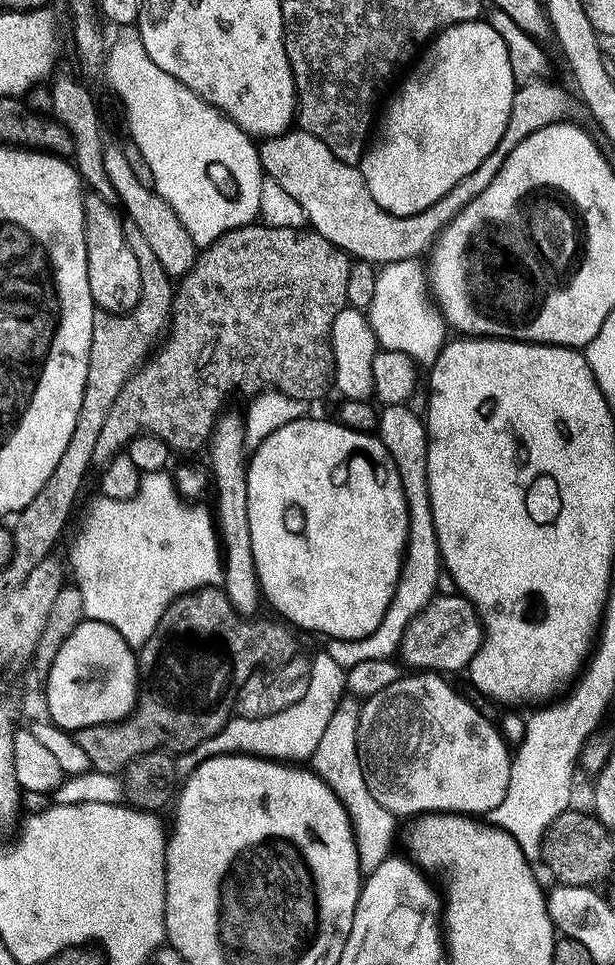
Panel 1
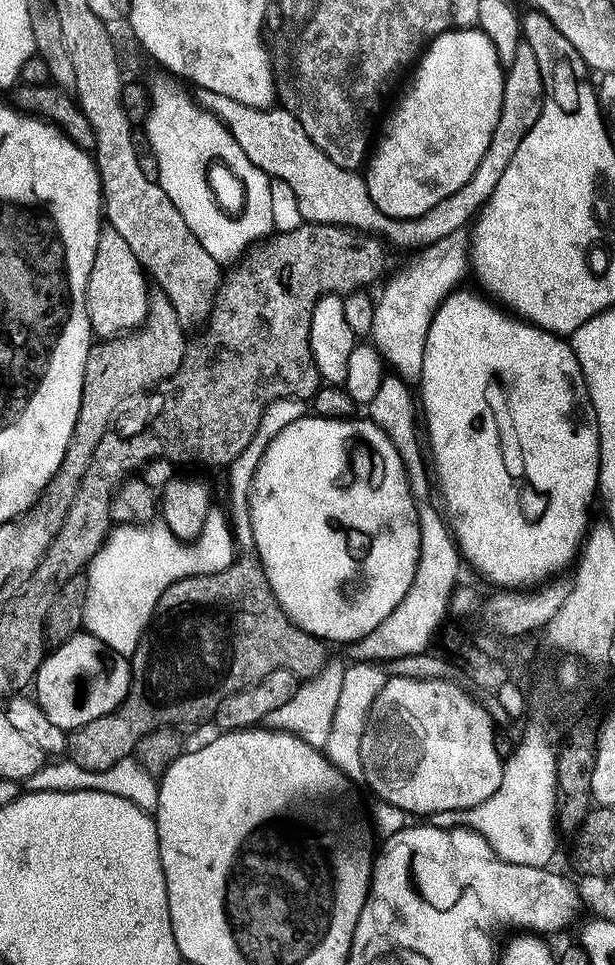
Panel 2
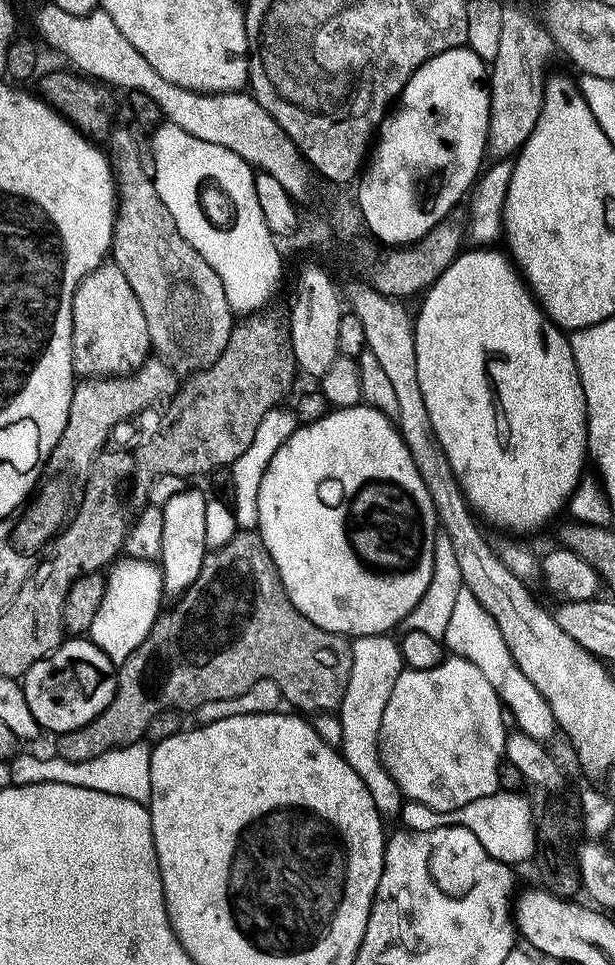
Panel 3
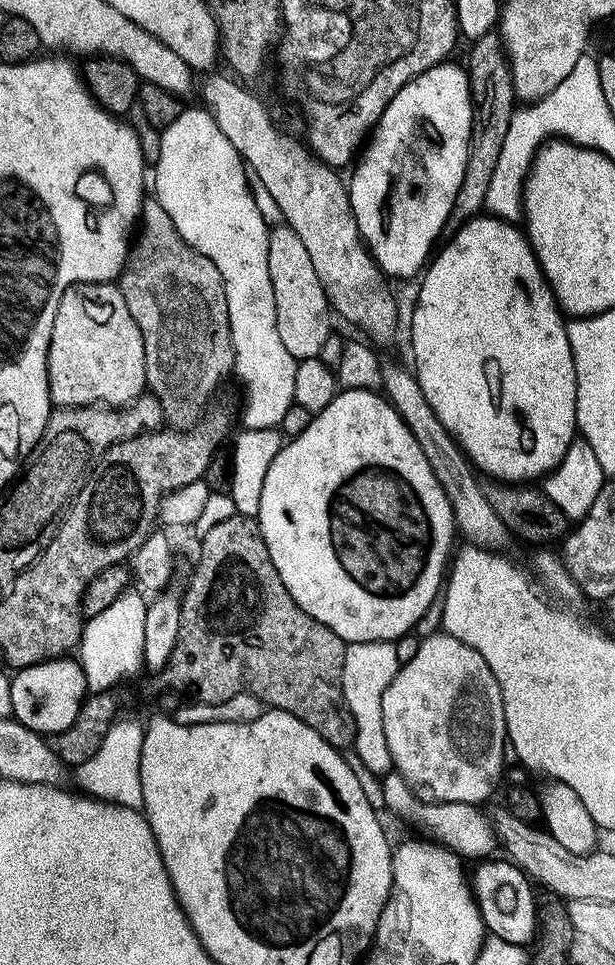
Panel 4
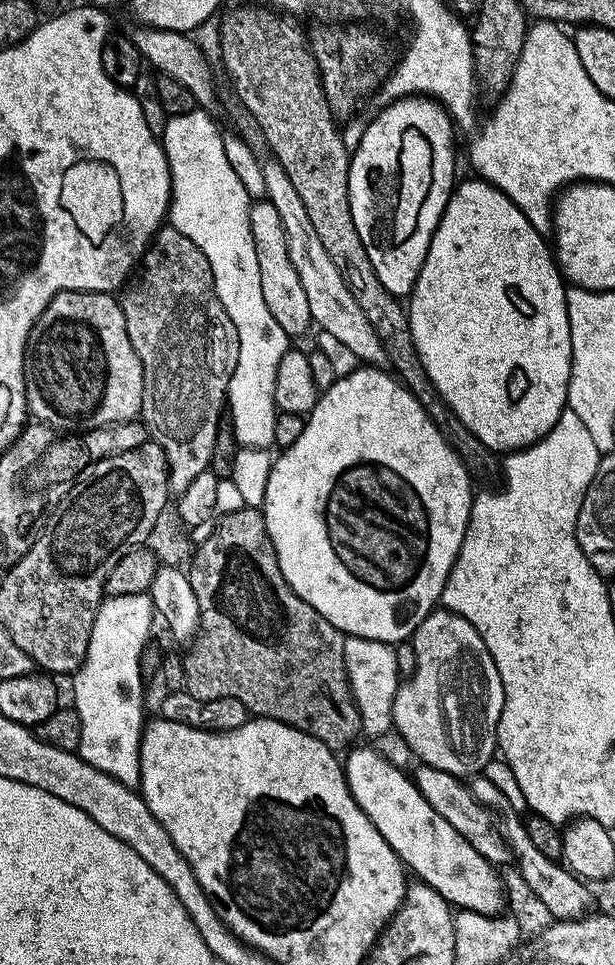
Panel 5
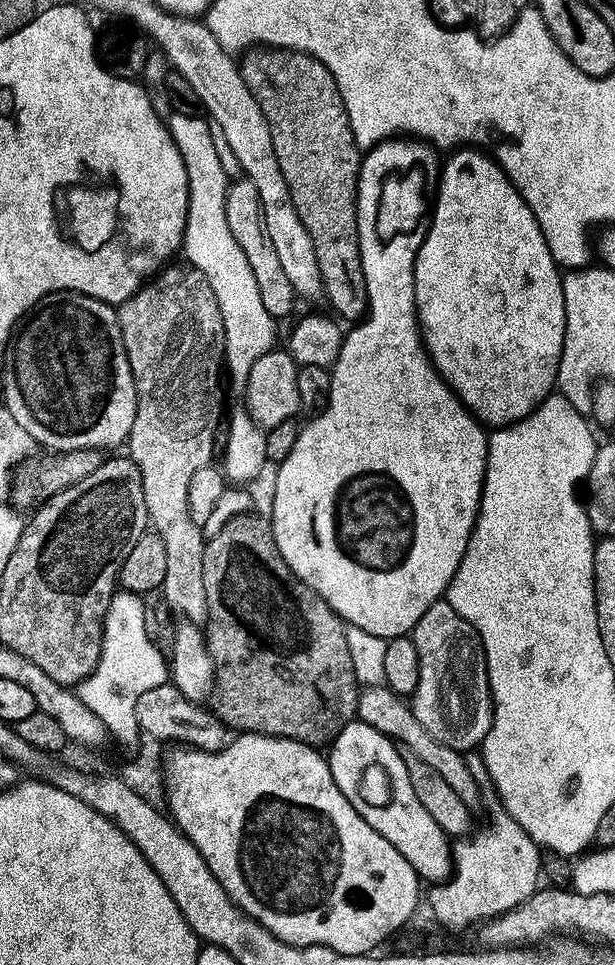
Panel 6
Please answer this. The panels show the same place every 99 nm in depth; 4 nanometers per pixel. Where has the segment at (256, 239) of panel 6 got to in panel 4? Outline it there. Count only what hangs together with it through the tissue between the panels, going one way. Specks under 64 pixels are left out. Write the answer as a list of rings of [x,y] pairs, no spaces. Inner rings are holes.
[[[276,226],[268,234],[268,265],[270,281],[277,302],[277,326],[283,346],[297,361],[314,360],[319,357],[328,336],[333,335],[333,313],[330,311],[327,295],[310,262],[306,245],[294,230],[287,226]]]

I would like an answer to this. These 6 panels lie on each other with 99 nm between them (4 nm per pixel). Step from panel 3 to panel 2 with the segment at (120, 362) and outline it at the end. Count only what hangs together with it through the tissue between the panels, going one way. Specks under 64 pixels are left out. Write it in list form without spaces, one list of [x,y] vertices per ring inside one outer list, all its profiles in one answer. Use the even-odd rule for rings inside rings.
[[[96,248],[94,262],[90,266],[90,278],[86,286],[86,310],[88,311],[89,324],[93,333],[100,338],[115,338],[123,336],[144,323],[148,313],[148,293],[150,291],[150,280],[142,266],[136,268],[138,258],[132,260],[134,250],[128,252],[129,248]]]

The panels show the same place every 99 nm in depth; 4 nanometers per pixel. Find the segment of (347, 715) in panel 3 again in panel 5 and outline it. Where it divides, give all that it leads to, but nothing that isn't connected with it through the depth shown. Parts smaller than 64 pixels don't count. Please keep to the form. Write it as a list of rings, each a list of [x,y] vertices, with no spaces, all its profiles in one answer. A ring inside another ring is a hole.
[[[350,636],[344,639],[343,652],[347,662],[352,697],[358,706],[363,733],[372,738],[391,733],[394,726],[392,722],[393,699],[400,685],[395,649],[391,645],[374,639]]]

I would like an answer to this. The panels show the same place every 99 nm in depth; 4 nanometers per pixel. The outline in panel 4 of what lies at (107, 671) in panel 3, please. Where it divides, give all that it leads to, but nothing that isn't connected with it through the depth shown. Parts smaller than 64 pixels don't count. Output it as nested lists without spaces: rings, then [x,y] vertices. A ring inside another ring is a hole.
[[[72,658],[47,660],[21,668],[11,677],[11,682],[12,716],[30,731],[41,734],[55,734],[70,727],[90,692],[83,668]]]

